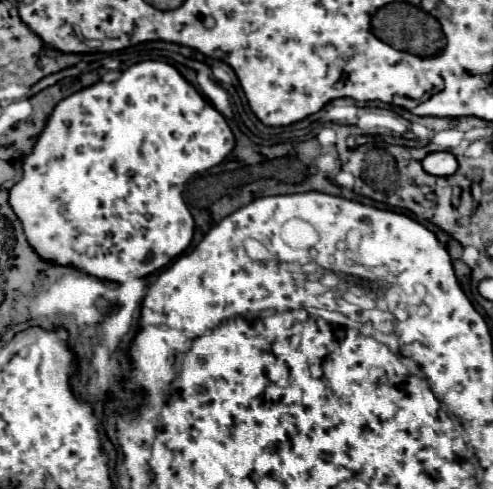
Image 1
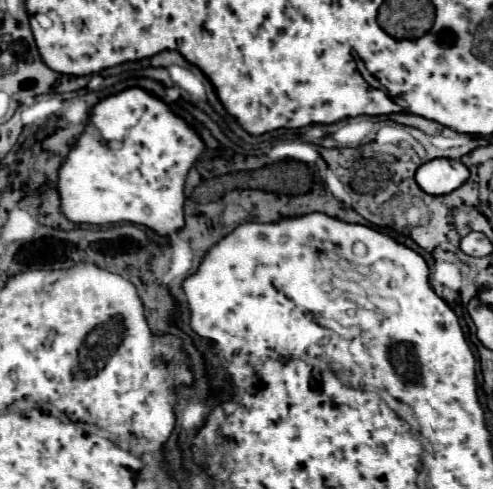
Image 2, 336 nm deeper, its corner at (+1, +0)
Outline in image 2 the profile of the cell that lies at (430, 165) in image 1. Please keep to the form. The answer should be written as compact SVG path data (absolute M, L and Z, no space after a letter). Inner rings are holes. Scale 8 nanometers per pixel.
M432 159L416 171L418 185L430 195L446 195L458 189L468 179L468 169L456 159Z

